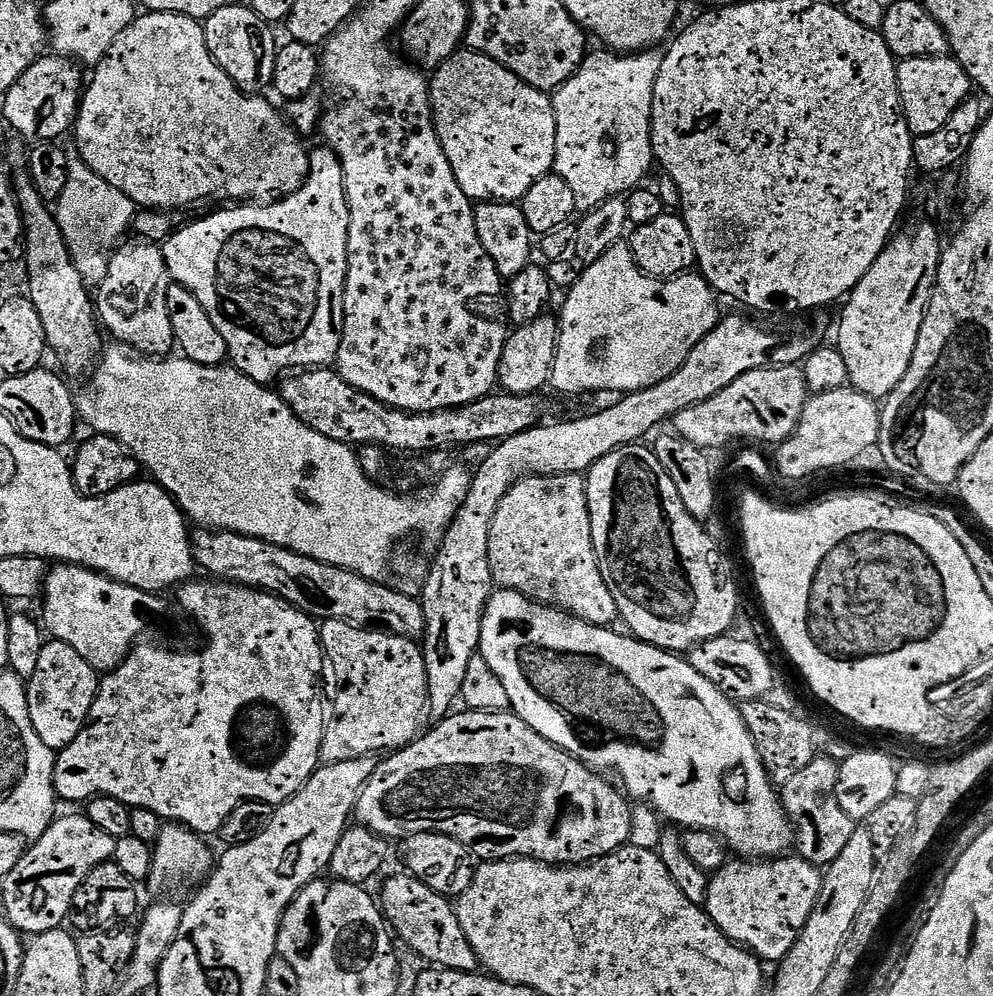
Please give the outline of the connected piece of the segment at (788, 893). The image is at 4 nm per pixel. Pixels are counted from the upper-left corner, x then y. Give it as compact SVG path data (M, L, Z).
M732 858L724 867L711 873L708 881L708 902L706 911L708 916L722 930L726 938L743 946L750 942L758 948L761 961L779 962L782 954L790 950L794 943L794 936L799 936L798 928L803 928L802 922L807 922L812 917L816 904L814 898L820 898L820 891L824 888L825 873L811 860L797 858L772 858L767 862L757 862L752 858Z

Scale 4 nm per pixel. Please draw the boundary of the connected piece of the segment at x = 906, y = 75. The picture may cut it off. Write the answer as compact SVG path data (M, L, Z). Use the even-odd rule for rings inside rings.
M951 55L927 56L913 60L900 60L896 77L900 83L900 107L908 120L908 129L913 137L934 134L950 122L950 114L969 99L974 85L966 70Z

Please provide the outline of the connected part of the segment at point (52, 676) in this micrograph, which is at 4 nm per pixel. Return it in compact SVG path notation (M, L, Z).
M49 639L38 656L37 669L32 679L27 681L28 709L30 722L34 722L34 730L38 730L38 738L46 742L46 746L59 750L70 746L74 738L88 723L88 715L100 688L101 677L96 669L91 668L66 642Z

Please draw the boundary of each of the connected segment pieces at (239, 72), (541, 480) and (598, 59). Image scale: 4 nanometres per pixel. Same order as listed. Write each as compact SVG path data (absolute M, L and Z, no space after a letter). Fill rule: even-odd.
M240 2L215 8L210 15L204 17L202 23L206 46L214 62L226 70L226 74L242 91L259 93L260 87L271 81L274 74L278 40L272 37L273 29L262 18L258 18L258 14L254 14L251 6Z
M571 472L519 480L502 498L494 514L488 557L493 581L499 587L514 590L549 608L558 608L588 624L617 623L614 594L610 594L602 578L594 550L588 485L583 475Z
M599 50L585 55L580 69L563 86L551 93L552 109L556 115L555 175L570 186L574 202L581 213L591 212L602 202L623 197L645 183L648 171L654 168L652 154L652 107L654 82L662 59L656 50L635 54L617 54Z

